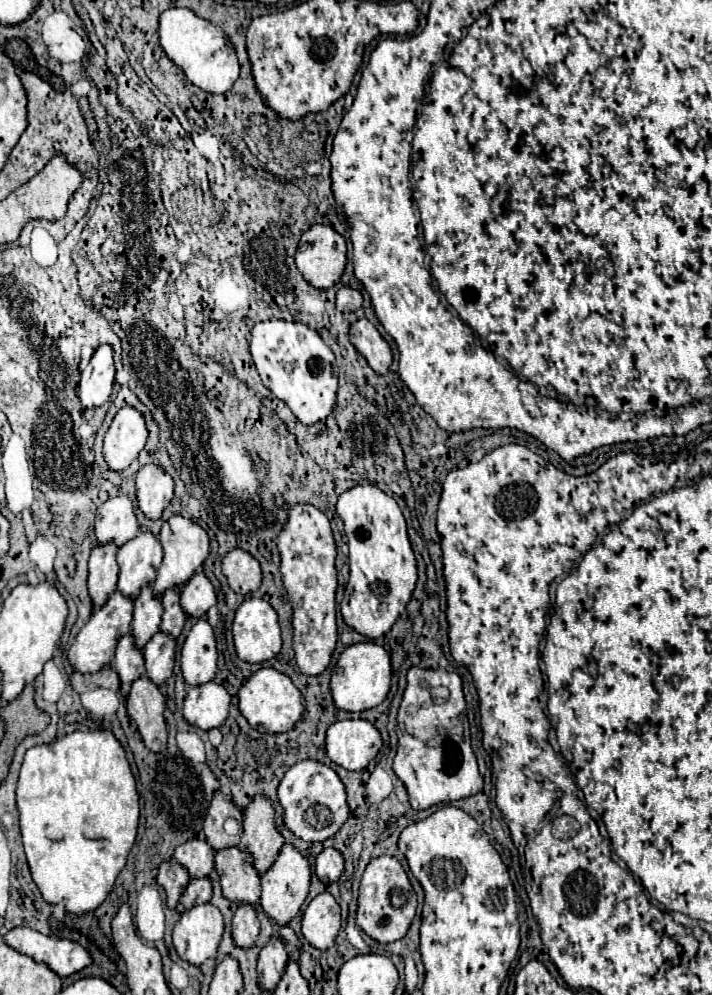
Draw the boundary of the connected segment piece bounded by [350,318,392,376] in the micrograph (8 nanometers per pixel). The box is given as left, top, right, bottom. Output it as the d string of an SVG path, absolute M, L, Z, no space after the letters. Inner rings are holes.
M360 318L356 324L352 324L350 342L366 358L366 362L376 374L380 376L388 374L388 368L392 364L392 350L372 322L368 322L366 318Z

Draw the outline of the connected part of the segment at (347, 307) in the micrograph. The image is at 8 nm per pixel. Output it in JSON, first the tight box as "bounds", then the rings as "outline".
{"bounds":[336,288,362,312],"outline":[[[340,288],[336,294],[336,308],[340,312],[356,312],[362,306],[362,294],[354,288]]]}

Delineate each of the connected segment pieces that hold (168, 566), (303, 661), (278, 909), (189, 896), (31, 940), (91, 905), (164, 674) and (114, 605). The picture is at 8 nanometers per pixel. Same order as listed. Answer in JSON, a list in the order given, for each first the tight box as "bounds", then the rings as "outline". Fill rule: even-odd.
[{"bounds":[152,514,208,598],"outline":[[[176,514],[176,516],[172,516],[170,520],[164,522],[158,538],[162,540],[164,558],[162,558],[162,566],[158,568],[156,582],[152,584],[152,592],[154,592],[154,596],[160,598],[168,588],[184,586],[190,580],[190,576],[194,576],[194,572],[202,570],[202,564],[208,556],[208,536],[190,518],[184,518],[180,514]]]},{"bounds":[278,504,336,676],"outline":[[[298,504],[290,510],[286,526],[278,532],[280,574],[292,602],[294,654],[302,674],[318,676],[330,664],[336,646],[336,544],[324,512],[310,504]]]},{"bounds":[260,844,310,926],"outline":[[[284,844],[280,850],[280,856],[276,858],[272,870],[268,870],[262,878],[262,896],[260,896],[260,906],[264,910],[264,914],[272,920],[276,920],[278,926],[288,924],[298,912],[300,906],[304,904],[306,896],[308,896],[308,888],[310,888],[310,864],[308,860],[292,846],[292,844]]]},{"bounds":[180,878,212,908],"outline":[[[194,878],[186,886],[180,904],[186,908],[194,908],[198,904],[206,904],[212,898],[212,882],[208,878]]]},{"bounds":[4,928,92,978],"outline":[[[12,928],[4,934],[4,942],[18,950],[20,954],[30,956],[36,962],[48,964],[50,970],[54,970],[60,978],[70,976],[82,968],[86,968],[92,960],[88,952],[72,942],[72,940],[60,940],[52,936],[44,936],[32,928]]]},{"bounds":[16,730,140,914],"outline":[[[110,730],[72,732],[56,738],[52,744],[30,748],[20,770],[16,804],[24,852],[42,898],[48,904],[64,902],[70,914],[96,910],[110,894],[116,876],[126,864],[140,816],[136,780],[130,772],[126,752],[114,734]],[[56,794],[70,794],[74,800],[60,800]],[[92,806],[94,816],[88,810]],[[60,812],[70,820],[64,822],[68,828],[62,830],[62,840],[54,840],[50,824],[62,824],[56,820]],[[86,822],[88,826],[92,824],[92,830]]]},{"bounds":[142,632,174,686],"outline":[[[158,632],[152,640],[142,648],[144,662],[146,662],[146,678],[150,678],[156,686],[162,686],[174,670],[174,640]]]},{"bounds":[68,592,132,674],"outline":[[[114,592],[100,610],[92,612],[88,624],[78,632],[76,640],[68,648],[68,662],[72,664],[74,672],[94,674],[100,672],[102,668],[108,668],[114,658],[118,640],[130,634],[130,622],[132,622],[132,600],[124,598],[120,592]]]}]

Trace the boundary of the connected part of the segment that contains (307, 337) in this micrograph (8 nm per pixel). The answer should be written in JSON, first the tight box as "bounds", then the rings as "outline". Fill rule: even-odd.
{"bounds":[250,320,338,424],"outline":[[[286,320],[258,322],[252,328],[250,354],[262,384],[278,400],[282,400],[302,424],[320,422],[334,410],[338,388],[338,378],[332,370],[334,354],[322,342],[316,330],[308,328],[306,324]]]}

